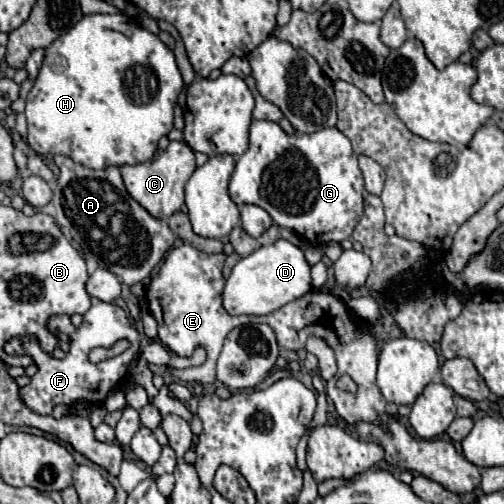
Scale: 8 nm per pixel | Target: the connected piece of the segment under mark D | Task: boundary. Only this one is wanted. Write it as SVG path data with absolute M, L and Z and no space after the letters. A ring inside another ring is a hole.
M278 239L272 245L264 245L240 259L230 277L226 279L226 287L222 293L224 309L230 315L268 315L286 303L302 297L312 289L310 265L300 247L286 239Z

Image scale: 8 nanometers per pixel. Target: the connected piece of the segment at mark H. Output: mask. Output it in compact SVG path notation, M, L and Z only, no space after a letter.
M116 13L116 15L86 15L80 23L76 23L68 33L64 33L62 37L58 37L48 49L46 49L46 57L44 63L40 67L40 73L36 77L36 83L32 87L32 91L28 93L26 99L26 119L28 119L28 145L38 153L38 155L68 155L72 161L90 167L90 169L104 169L110 165L122 167L122 165L136 165L136 163L146 163L154 157L156 149L158 149L158 141L168 135L174 127L174 105L176 99L180 95L184 87L180 69L176 65L174 53L150 31L138 27L132 19L128 19L124 13Z

